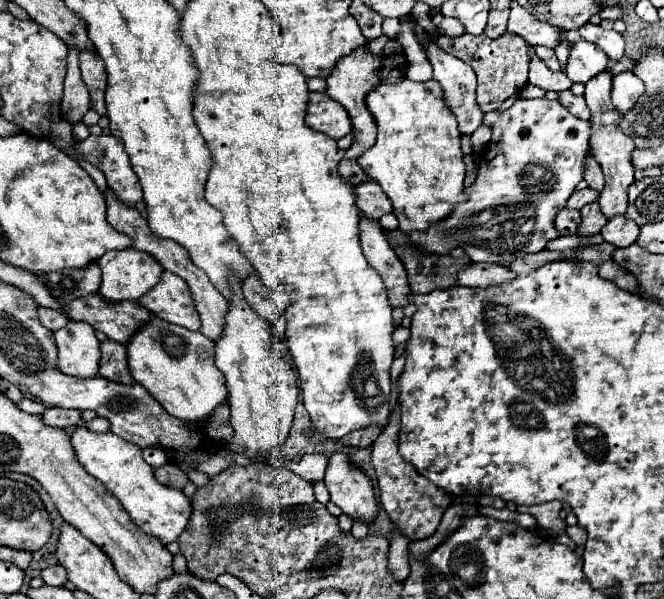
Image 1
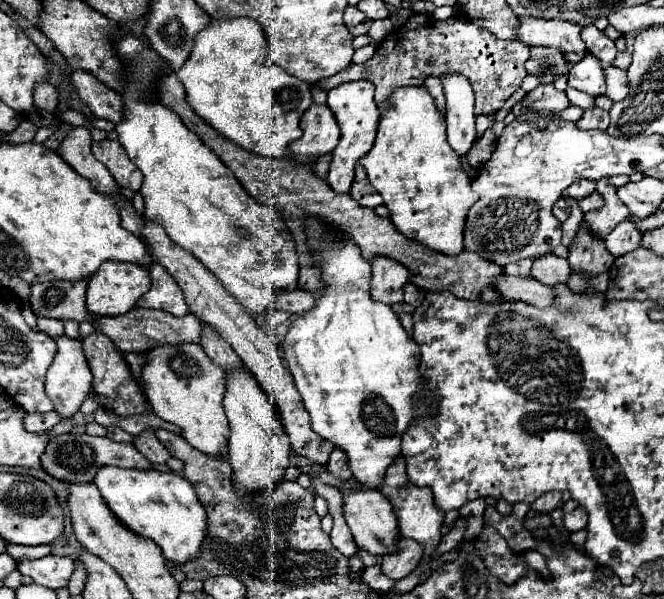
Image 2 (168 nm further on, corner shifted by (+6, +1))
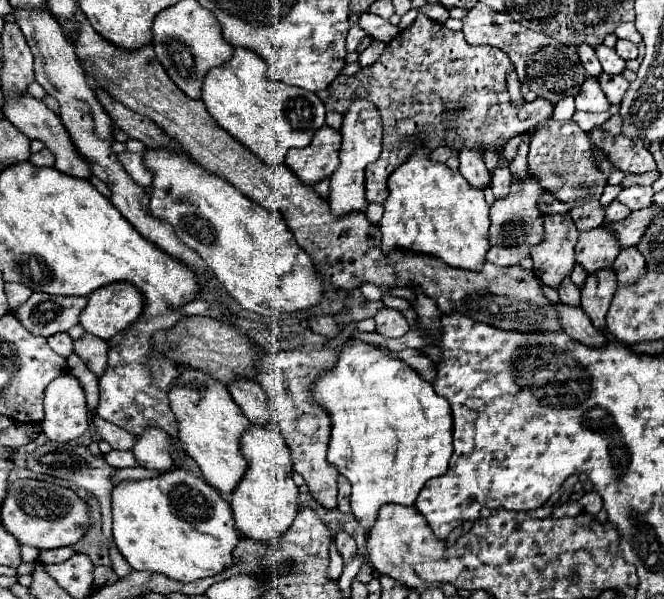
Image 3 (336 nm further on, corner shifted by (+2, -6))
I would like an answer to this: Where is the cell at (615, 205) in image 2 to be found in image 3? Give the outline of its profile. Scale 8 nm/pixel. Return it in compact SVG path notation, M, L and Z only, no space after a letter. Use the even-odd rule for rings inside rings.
M600 225L580 233L576 245L576 263L580 263L588 273L594 273L610 267L618 253L620 245L614 241L614 229L610 229L610 225Z

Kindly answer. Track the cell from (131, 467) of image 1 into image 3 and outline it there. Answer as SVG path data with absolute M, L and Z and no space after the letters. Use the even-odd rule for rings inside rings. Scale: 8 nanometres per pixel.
M172 469L156 479L122 481L112 491L112 529L114 543L124 555L124 559L136 571L158 571L170 579L196 581L210 577L230 567L232 549L238 543L238 533L234 533L234 519L230 503L206 481L184 473L184 469Z

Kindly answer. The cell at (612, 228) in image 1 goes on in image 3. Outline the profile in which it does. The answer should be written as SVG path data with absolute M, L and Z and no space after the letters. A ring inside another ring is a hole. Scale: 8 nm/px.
M638 247L622 249L620 255L616 257L612 269L616 271L618 283L628 285L628 283L636 281L646 271L646 261L644 261L642 253L638 253Z

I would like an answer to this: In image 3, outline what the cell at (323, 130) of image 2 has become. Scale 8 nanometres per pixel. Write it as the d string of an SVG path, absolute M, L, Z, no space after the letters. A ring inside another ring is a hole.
M328 125L314 133L314 139L304 149L290 149L286 155L286 165L300 181L314 185L316 181L334 173L340 165L340 133Z

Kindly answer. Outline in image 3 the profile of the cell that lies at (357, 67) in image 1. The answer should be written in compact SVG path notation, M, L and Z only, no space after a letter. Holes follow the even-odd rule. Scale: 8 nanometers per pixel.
M352 101L350 109L342 115L342 147L340 147L340 165L330 177L330 209L336 217L362 211L366 207L364 197L364 169L370 161L374 161L380 155L382 149L382 123L378 117L378 109L370 105L368 101Z

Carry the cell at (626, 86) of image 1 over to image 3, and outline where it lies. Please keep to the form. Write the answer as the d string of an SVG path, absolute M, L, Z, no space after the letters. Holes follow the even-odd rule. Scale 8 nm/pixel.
M602 73L602 75L598 77L598 81L600 81L600 87L602 87L602 91L606 93L606 97L608 97L610 103L620 103L622 97L626 95L628 87L630 87L630 81L626 81L622 75L610 77L608 73Z

